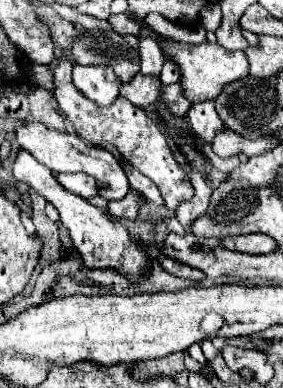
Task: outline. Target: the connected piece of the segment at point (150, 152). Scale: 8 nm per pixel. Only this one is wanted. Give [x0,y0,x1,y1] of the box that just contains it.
[49,57,193,211]

